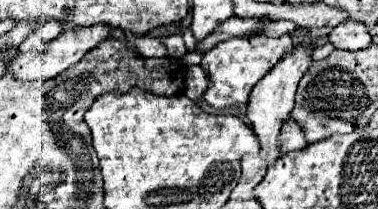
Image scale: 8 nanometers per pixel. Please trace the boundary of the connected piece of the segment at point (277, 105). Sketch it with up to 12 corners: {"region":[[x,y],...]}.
{"region":[[294,48],[250,94],[248,120],[260,148],[280,150],[280,128],[312,64]]}

